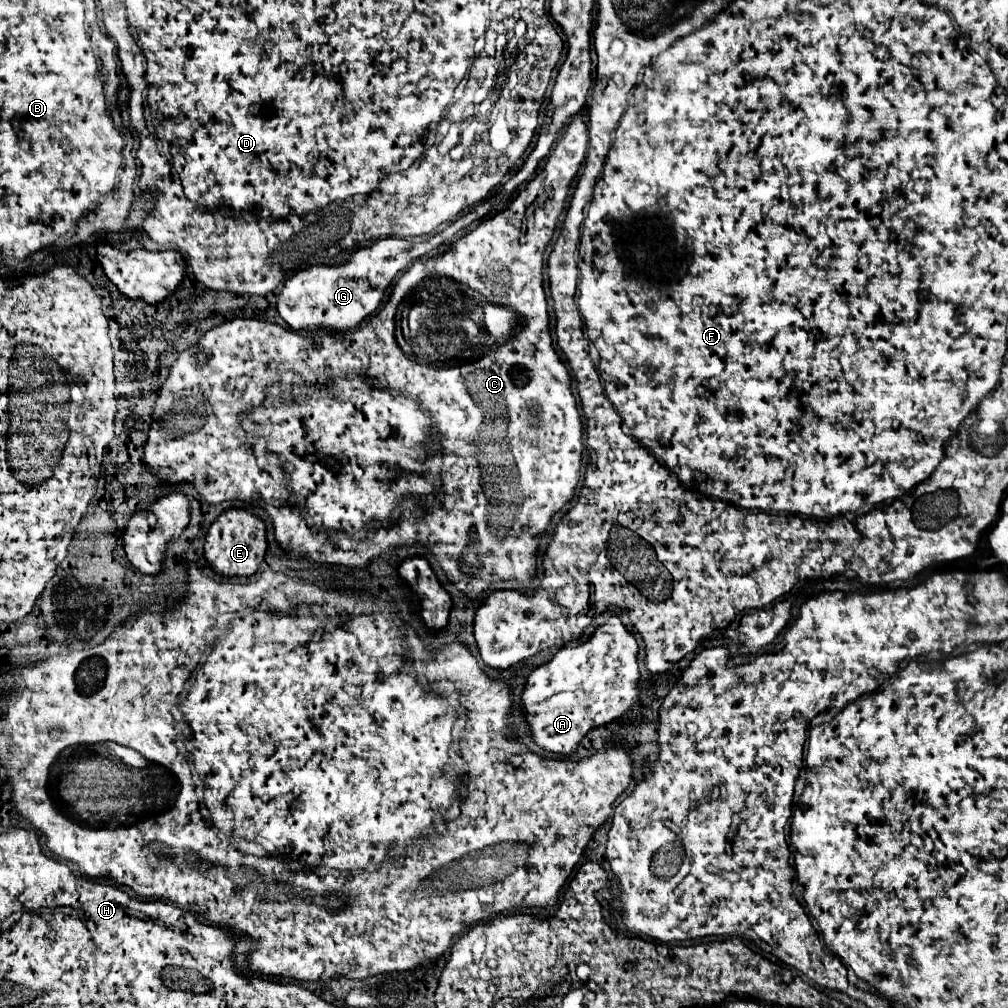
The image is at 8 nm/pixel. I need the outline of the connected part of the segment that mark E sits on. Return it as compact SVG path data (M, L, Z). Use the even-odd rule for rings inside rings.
M227 510L217 518L215 524L211 524L203 554L207 562L211 564L213 572L217 572L219 576L223 578L247 576L249 578L259 570L265 550L267 550L265 524L257 516L249 514L247 510Z

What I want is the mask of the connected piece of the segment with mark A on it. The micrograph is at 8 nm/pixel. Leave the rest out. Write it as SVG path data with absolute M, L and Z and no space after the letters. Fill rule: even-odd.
M611 616L609 622L597 628L597 632L583 646L561 648L551 662L535 668L529 674L525 690L521 694L521 708L525 720L529 722L529 730L535 744L559 756L577 754L581 740L591 728L617 720L623 712L629 710L633 702L637 702L639 696L637 680L639 680L639 664L637 664L635 636L621 624L619 616Z

